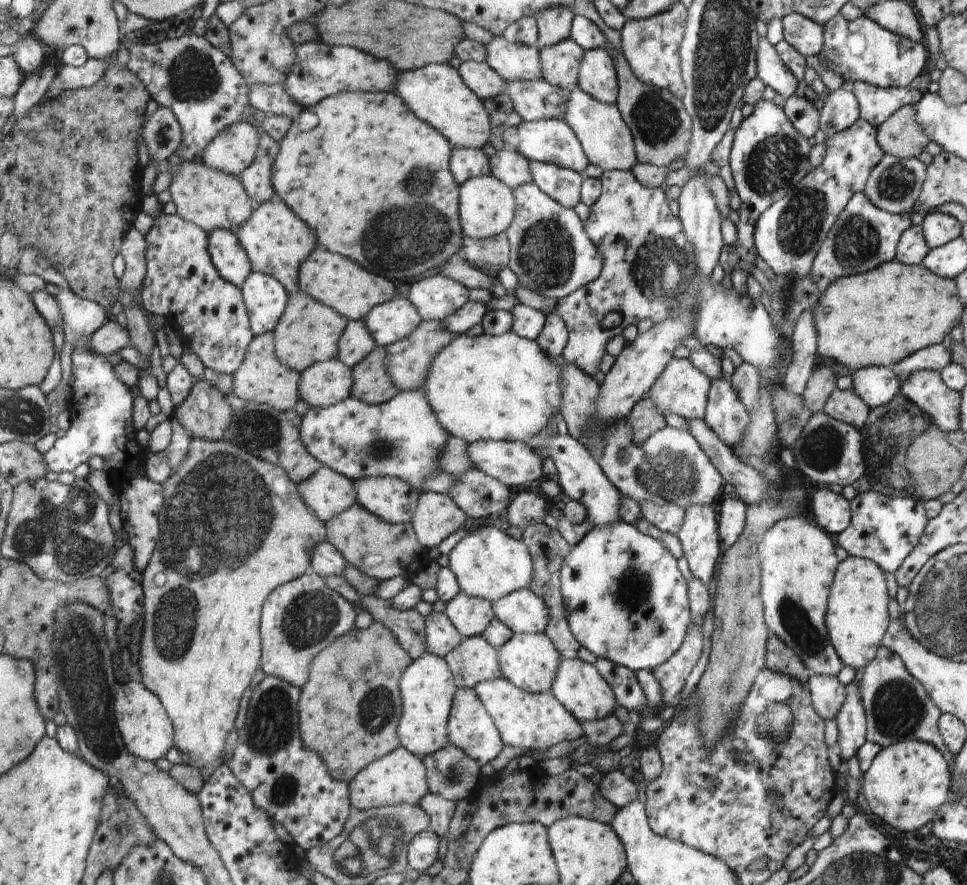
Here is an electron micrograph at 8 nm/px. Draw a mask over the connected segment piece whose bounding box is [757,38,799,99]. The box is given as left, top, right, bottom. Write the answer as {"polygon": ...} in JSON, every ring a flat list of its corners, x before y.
{"polygon":[[760,39,757,76,765,86,770,86,782,98,790,98,796,94,799,80,780,59,776,49,768,39]]}

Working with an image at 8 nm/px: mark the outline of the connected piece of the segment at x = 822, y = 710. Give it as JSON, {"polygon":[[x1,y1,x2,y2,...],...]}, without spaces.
{"polygon":[[812,675,807,682,815,711,824,720,836,718,847,698,846,687,832,675]]}

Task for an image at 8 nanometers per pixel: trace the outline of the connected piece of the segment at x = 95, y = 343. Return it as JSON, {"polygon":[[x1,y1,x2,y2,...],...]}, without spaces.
{"polygon":[[113,318,89,338,89,349,106,356,118,354,132,344,129,327,122,326]]}

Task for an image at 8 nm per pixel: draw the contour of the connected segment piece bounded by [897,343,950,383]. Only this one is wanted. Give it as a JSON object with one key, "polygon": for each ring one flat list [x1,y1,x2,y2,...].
{"polygon":[[938,343,931,347,923,348,915,352,914,355,901,360,898,363,900,375,897,377,903,383,904,379,910,378,916,371,928,369,940,372,948,364,950,364,950,351,946,350,942,343]]}

